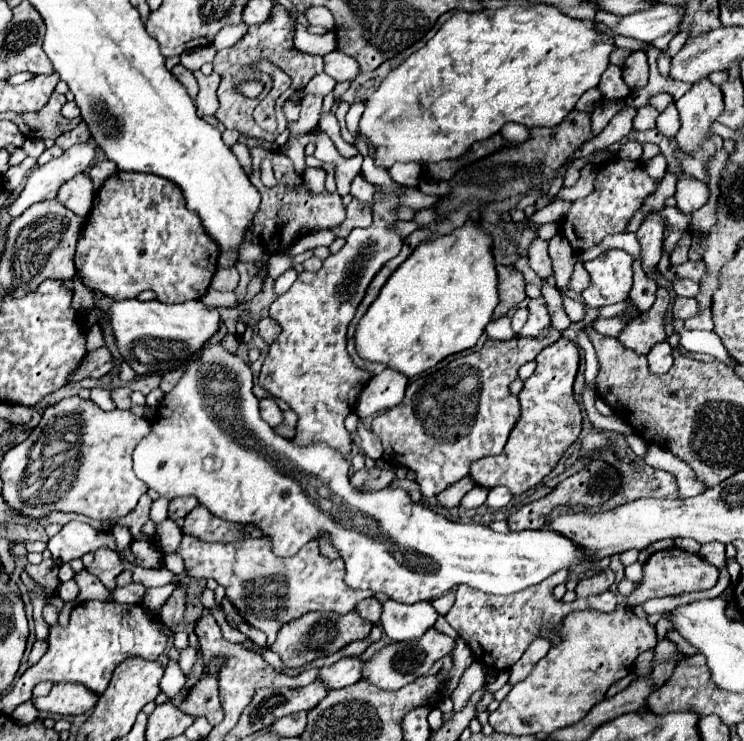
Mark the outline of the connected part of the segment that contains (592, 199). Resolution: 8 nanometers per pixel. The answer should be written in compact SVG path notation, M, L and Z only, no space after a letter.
M612 160L600 166L594 192L588 198L572 202L568 216L562 222L562 234L568 238L574 252L584 252L596 244L600 244L606 236L626 232L632 216L644 206L644 200L656 192L660 186L658 180L650 178L640 162L632 160Z

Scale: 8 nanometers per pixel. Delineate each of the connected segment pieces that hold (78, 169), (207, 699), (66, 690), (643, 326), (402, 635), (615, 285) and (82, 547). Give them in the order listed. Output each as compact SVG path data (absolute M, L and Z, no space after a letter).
M88 140L84 144L74 144L72 148L64 150L64 154L56 160L50 160L48 164L36 168L30 172L26 188L18 196L18 200L8 208L10 216L20 216L28 206L44 200L56 198L60 186L74 178L76 174L88 172L90 164L96 160L98 144L94 140Z
M212 670L202 676L178 708L192 716L204 716L210 724L220 724L224 720L224 708L218 702L218 684Z
M58 682L52 686L48 696L32 698L32 702L38 710L76 716L92 710L98 704L98 698L98 694L94 694L80 682Z
M664 286L656 290L656 302L650 310L642 312L638 318L628 324L628 328L618 336L618 340L634 350L636 354L646 354L656 342L666 340L666 312L670 308L670 292Z
M386 600L380 624L388 638L392 638L394 642L402 642L420 640L420 636L424 636L424 632L434 626L436 618L438 612L428 600L416 604L400 604L396 600Z
M606 250L598 258L584 262L592 284L582 292L588 308L616 304L628 298L632 290L632 256L622 250Z
M76 520L64 524L62 530L48 540L48 550L58 564L70 562L72 558L82 558L86 552L94 552L102 546L116 550L114 536L94 530L92 526Z

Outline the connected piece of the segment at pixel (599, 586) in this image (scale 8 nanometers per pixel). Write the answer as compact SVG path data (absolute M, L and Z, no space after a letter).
M608 570L604 572L604 576L594 576L594 578L582 578L576 586L576 594L578 598L588 598L588 596L596 596L602 594L606 590L610 590L610 586L614 584L614 572Z

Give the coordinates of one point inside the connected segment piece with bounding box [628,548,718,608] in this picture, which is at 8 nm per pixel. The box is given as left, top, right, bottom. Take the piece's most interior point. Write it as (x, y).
(670, 572)

